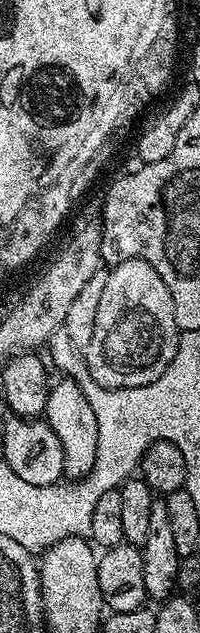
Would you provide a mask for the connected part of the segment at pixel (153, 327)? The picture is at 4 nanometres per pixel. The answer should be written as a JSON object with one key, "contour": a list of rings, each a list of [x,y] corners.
{"contour":[[[127,258],[108,269],[108,280],[102,289],[93,325],[93,338],[85,349],[87,371],[91,373],[93,380],[97,380],[97,384],[110,390],[153,384],[153,380],[157,380],[157,376],[161,376],[161,372],[169,368],[179,347],[180,333],[179,325],[175,323],[169,288],[157,268],[147,258]]]}

